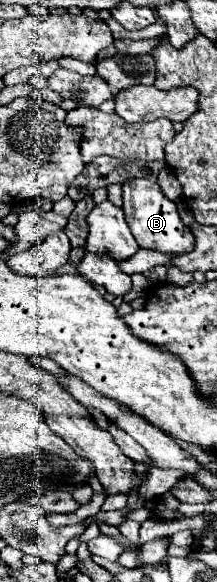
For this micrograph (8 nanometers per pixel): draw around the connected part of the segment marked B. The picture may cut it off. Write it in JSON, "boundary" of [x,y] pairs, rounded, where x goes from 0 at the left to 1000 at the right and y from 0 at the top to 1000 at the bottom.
{"boundary":[[[599,308],[562,318],[562,359],[581,369],[581,380],[654,428],[710,428],[747,435],[876,435],[894,428],[894,404],[820,373],[811,352],[737,328],[719,311],[673,308]]]}

